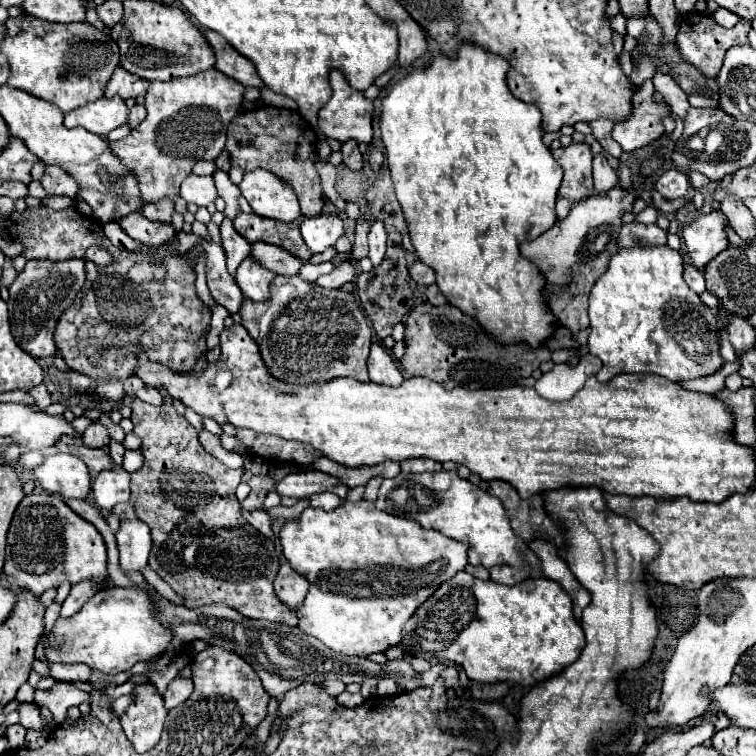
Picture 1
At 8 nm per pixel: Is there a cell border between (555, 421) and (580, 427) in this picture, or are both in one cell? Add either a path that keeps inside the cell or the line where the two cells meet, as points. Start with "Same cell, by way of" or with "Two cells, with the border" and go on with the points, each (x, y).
Same cell, by way of (567, 422)

